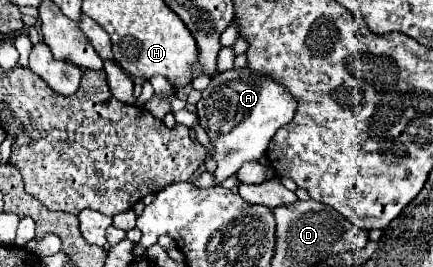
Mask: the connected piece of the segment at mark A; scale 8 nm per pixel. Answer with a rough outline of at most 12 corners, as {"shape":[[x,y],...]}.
{"shape":[[248,69],[214,75],[196,113],[216,179],[258,161],[296,101]]}

